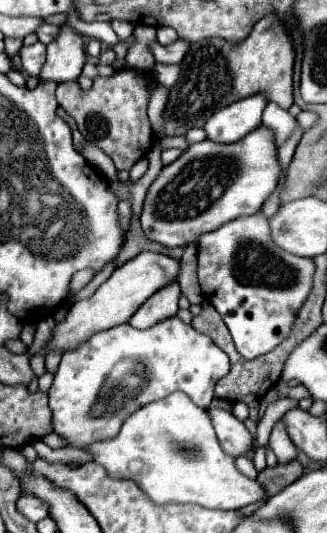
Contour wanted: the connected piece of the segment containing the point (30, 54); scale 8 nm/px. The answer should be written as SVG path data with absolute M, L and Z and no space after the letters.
M37 42L33 46L23 46L19 50L19 58L21 58L21 66L27 74L39 76L43 62L45 62L45 44Z

